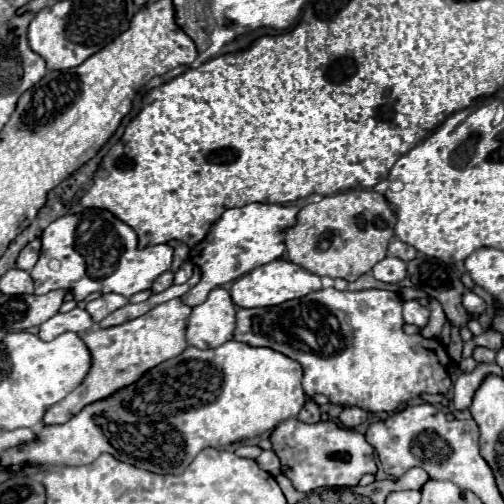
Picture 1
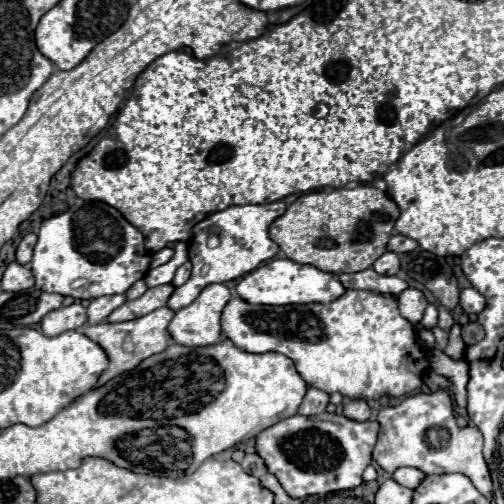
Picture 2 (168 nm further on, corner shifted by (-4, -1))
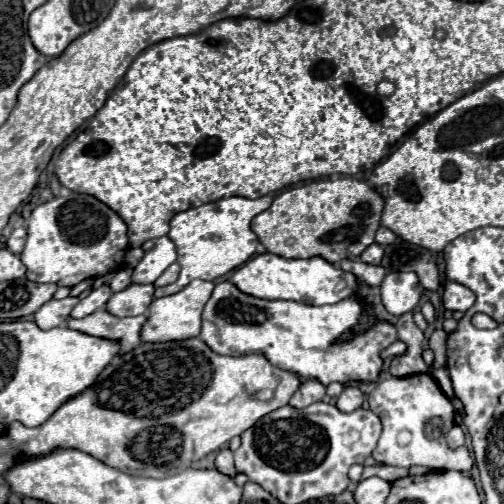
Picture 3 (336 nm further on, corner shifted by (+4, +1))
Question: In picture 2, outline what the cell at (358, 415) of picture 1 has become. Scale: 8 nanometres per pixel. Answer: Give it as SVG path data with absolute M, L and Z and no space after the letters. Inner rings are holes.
M346 400L342 406L342 414L346 418L364 422L370 418L370 406L366 404L366 400Z

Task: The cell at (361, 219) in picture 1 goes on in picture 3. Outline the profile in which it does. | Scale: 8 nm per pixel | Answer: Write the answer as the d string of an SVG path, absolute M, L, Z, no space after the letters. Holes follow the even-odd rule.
M340 176L314 180L282 192L268 210L252 220L252 230L272 254L282 258L320 256L330 264L336 264L340 260L356 260L370 244L374 244L382 210L384 200L374 188L352 176Z

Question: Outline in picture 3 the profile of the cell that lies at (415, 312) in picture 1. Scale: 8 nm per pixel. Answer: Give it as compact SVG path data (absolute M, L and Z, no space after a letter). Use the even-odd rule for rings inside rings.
M390 272L382 286L382 302L394 316L412 312L420 302L420 284L414 272Z

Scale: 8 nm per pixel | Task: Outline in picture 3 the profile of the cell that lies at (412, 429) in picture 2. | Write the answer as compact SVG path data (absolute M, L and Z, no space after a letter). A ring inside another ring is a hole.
M430 374L384 378L368 396L370 410L382 420L382 434L372 458L388 466L424 466L430 470L470 472L474 458L468 448L448 448L444 434L454 424L454 406Z

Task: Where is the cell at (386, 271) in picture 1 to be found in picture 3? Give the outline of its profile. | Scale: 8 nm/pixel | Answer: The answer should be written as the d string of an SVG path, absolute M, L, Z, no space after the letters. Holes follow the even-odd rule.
M372 244L372 246L368 246L368 250L364 250L360 260L366 262L366 264L380 264L382 262L382 254L384 254L382 246L380 244Z

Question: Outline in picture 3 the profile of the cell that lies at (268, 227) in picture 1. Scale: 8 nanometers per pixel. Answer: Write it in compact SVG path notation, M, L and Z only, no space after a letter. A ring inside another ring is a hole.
M270 194L256 198L256 200L232 196L232 198L222 198L218 202L210 202L210 204L190 208L186 212L176 214L170 222L168 236L172 238L172 242L176 244L176 250L178 250L178 264L182 266L180 276L174 284L156 288L154 296L162 298L162 296L176 294L196 278L210 280L210 282L218 280L224 274L228 274L228 272L236 270L238 266L242 266L244 262L248 262L256 254L256 246L260 242L258 236L252 232L250 222L260 212L268 210L272 200L274 200L274 196L270 196Z

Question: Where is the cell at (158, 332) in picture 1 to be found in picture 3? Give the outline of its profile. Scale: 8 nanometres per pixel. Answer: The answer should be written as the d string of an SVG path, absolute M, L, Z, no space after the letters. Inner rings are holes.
M98 310L96 314L90 314L86 318L68 320L68 328L90 334L90 336L100 336L106 340L116 340L120 344L120 354L126 354L134 350L142 338L140 330L146 324L146 316L130 316L130 318L116 318L108 314L106 310Z

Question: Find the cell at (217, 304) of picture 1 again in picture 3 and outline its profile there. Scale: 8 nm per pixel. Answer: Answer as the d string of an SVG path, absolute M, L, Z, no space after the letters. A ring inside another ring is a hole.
M196 280L190 282L184 290L172 296L156 298L152 300L152 306L148 308L148 322L142 326L142 340L144 342L174 342L174 340L188 340L200 336L200 326L202 326L202 310L212 296L214 282L206 280Z

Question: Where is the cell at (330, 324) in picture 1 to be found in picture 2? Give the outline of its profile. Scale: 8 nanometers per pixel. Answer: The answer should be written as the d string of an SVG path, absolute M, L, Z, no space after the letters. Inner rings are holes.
M346 290L344 296L330 304L304 304L304 306L262 306L248 304L246 300L230 298L224 306L222 338L226 336L234 346L246 352L278 352L288 356L298 374L308 386L316 386L328 394L340 392L348 398L378 398L382 394L406 396L420 388L424 372L428 372L428 356L416 344L412 324L400 316L394 296L384 296L368 290Z

